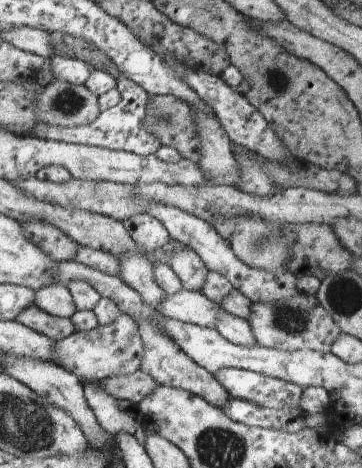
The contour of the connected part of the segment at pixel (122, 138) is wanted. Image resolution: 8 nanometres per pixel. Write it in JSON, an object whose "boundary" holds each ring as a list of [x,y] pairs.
{"boundary":[[[124,76],[117,79],[116,88],[122,94],[118,105],[106,111],[101,111],[96,121],[92,121],[92,123],[88,123],[88,125],[76,127],[36,126],[34,129],[30,129],[29,135],[48,140],[100,146],[111,150],[122,150],[142,157],[154,155],[156,151],[160,149],[161,143],[156,139],[156,145],[154,145],[154,135],[148,133],[146,121],[144,121],[144,117],[146,117],[146,105],[148,105],[150,95],[144,91],[141,85],[138,85],[138,83],[131,79],[126,79]]]}

